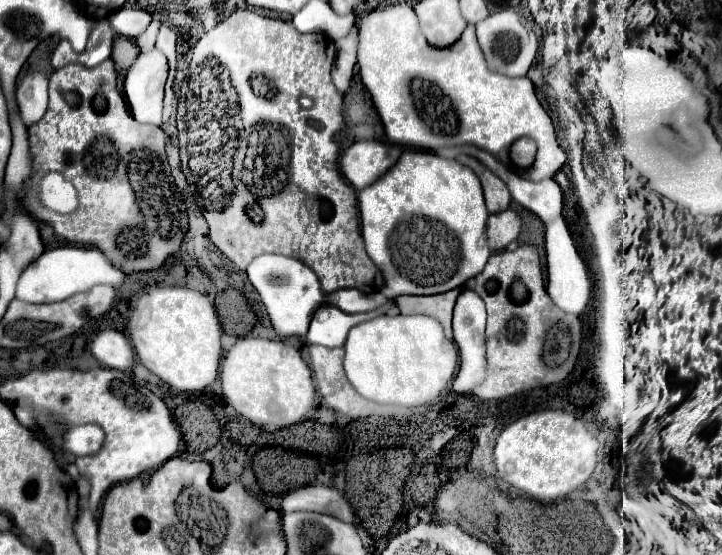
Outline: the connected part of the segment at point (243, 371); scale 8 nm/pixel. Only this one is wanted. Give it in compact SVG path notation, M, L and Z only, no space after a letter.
M245 336L227 352L221 362L221 384L227 402L255 426L273 424L285 428L297 424L313 408L315 384L301 352L269 338Z

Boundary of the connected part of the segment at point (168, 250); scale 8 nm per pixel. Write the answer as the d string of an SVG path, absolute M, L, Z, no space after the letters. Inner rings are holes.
M99 92L99 96L85 96L85 100L81 96L67 96L67 126L63 128L57 126L55 130L49 130L49 126L37 128L37 132L29 132L31 134L31 156L33 156L33 176L27 178L25 182L25 190L23 190L23 202L25 208L41 222L47 222L55 228L55 232L69 240L69 242L77 242L77 244L87 244L87 246L95 246L99 248L111 262L113 266L117 266L119 270L125 270L125 274L133 274L133 272L143 272L143 270L155 270L161 268L167 258L175 256L181 250L181 242L183 242L183 234L181 232L177 238L161 238L161 236L151 236L145 232L145 218L137 206L135 200L135 192L129 184L127 178L127 154L135 148L147 148L147 146L161 146L161 128L159 126L149 126L149 124L139 124L127 110L127 104L121 96L121 92ZM117 140L123 140L123 154L121 148L115 144ZM47 172L61 172L65 178L69 178L69 182L73 182L73 186L79 192L79 206L75 212L71 214L57 214L57 212L47 212L37 198L33 196L33 182L37 182L41 176L45 176Z

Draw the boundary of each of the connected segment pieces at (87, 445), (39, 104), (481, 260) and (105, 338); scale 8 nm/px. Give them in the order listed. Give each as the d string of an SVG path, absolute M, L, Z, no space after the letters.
M79 424L69 426L61 432L63 448L75 456L91 456L97 454L103 446L103 430L97 424Z
M41 72L27 74L17 88L19 116L25 126L39 122L47 110L47 76Z
M405 150L393 170L365 190L359 190L359 212L367 254L383 272L385 286L381 290L389 300L403 294L441 294L463 286L469 278L483 272L491 256L485 234L489 212L479 178L457 160L445 160L431 152Z
M103 330L91 342L89 350L105 368L113 370L131 370L135 366L135 350L129 344L127 336L117 330Z

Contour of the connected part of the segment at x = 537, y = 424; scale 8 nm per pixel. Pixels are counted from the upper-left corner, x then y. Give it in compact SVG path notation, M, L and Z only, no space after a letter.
M539 410L527 416L521 416L519 420L511 422L497 438L495 442L495 466L499 472L499 478L505 480L507 484L519 488L527 496L539 500L539 502L551 502L557 498L565 498L579 486L583 486L595 466L597 466L597 438L585 428L583 420L575 418L573 414L567 414L563 410Z

